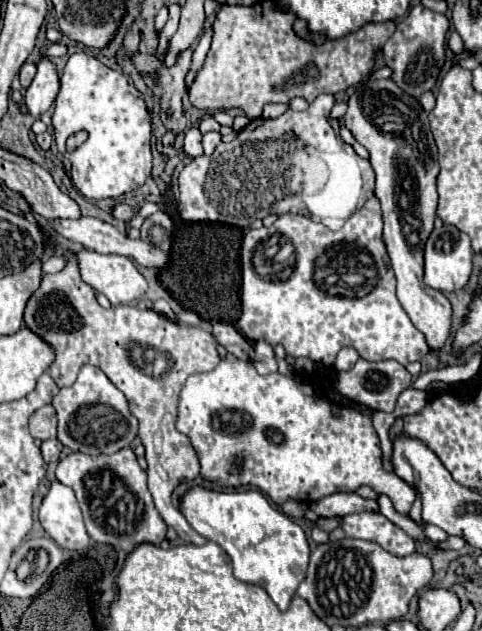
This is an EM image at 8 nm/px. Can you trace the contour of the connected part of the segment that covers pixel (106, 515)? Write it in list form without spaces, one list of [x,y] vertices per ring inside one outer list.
[[[123,448],[111,456],[73,452],[59,460],[55,476],[61,484],[73,488],[83,512],[85,528],[93,540],[101,544],[119,544],[125,552],[133,552],[143,542],[161,544],[165,540],[167,524],[153,504],[147,488],[147,474],[141,470],[131,448]]]

